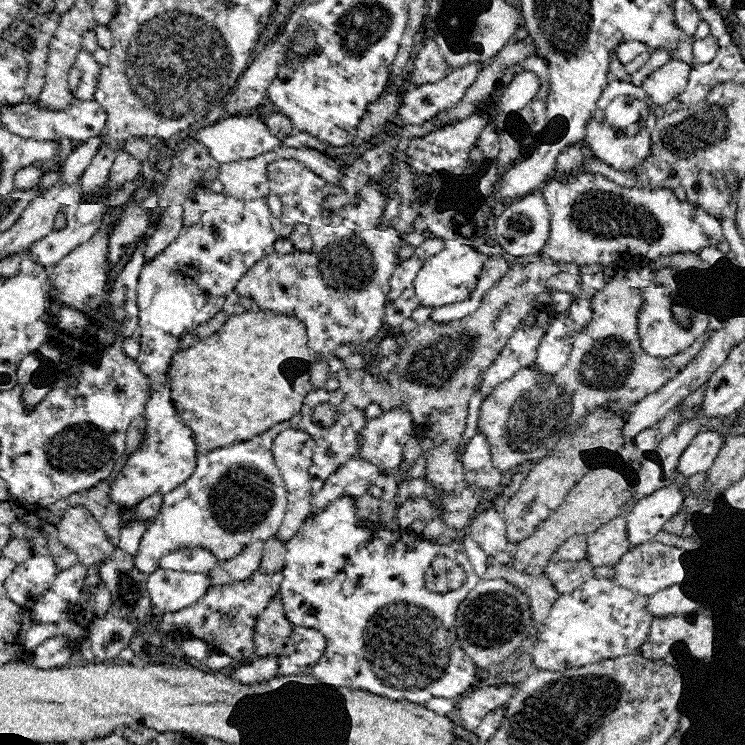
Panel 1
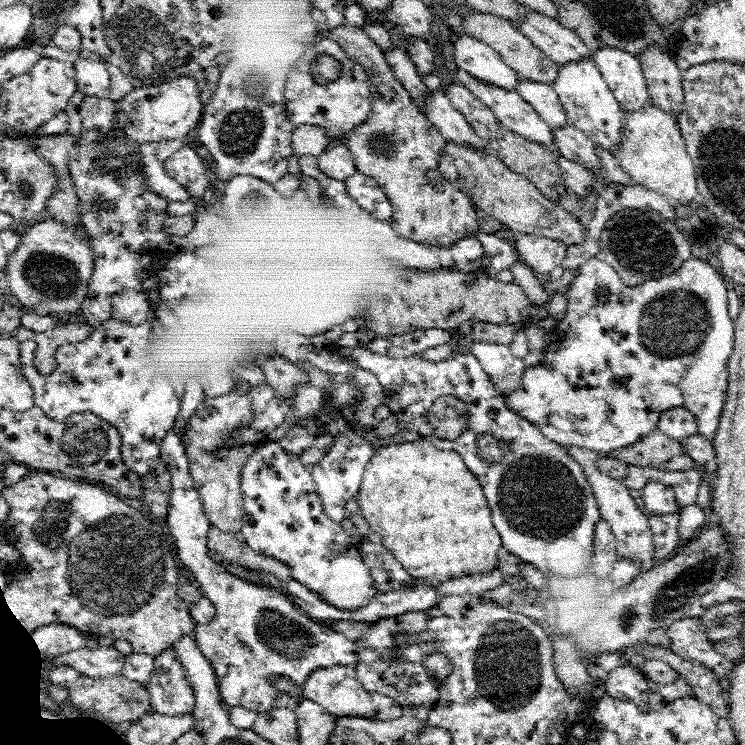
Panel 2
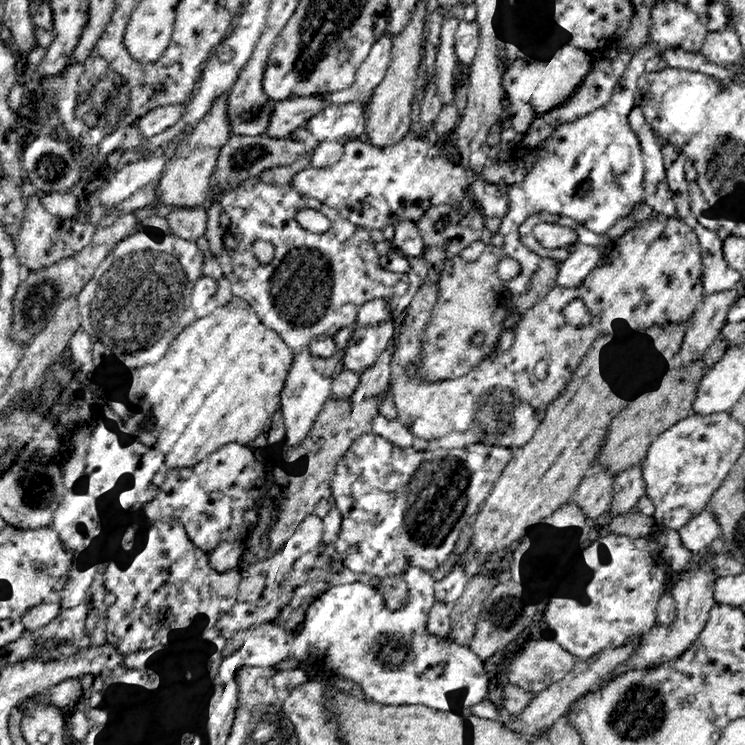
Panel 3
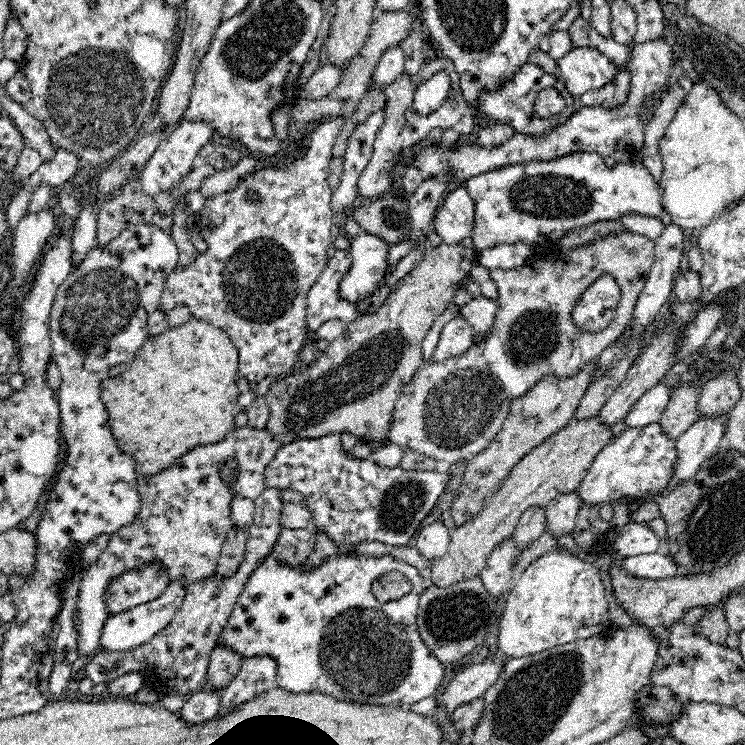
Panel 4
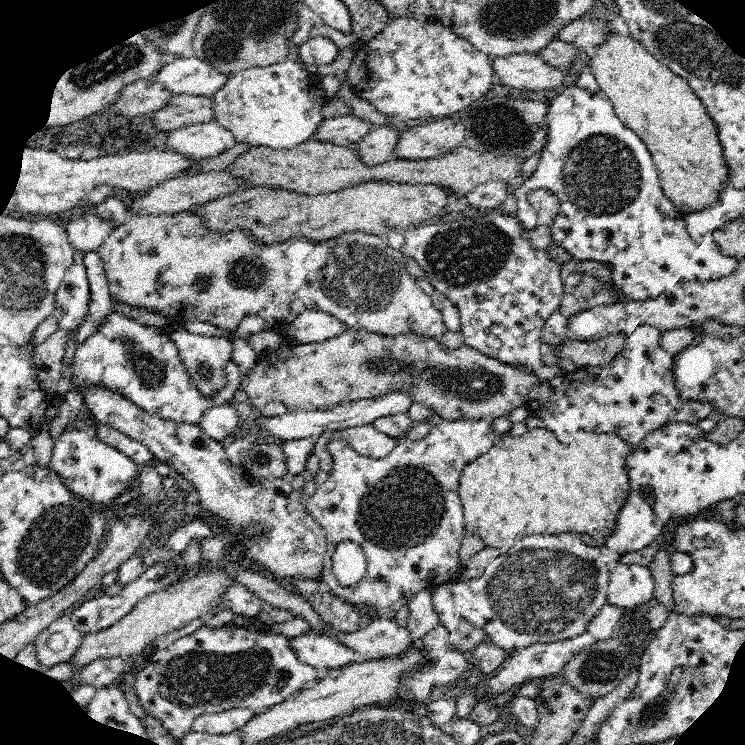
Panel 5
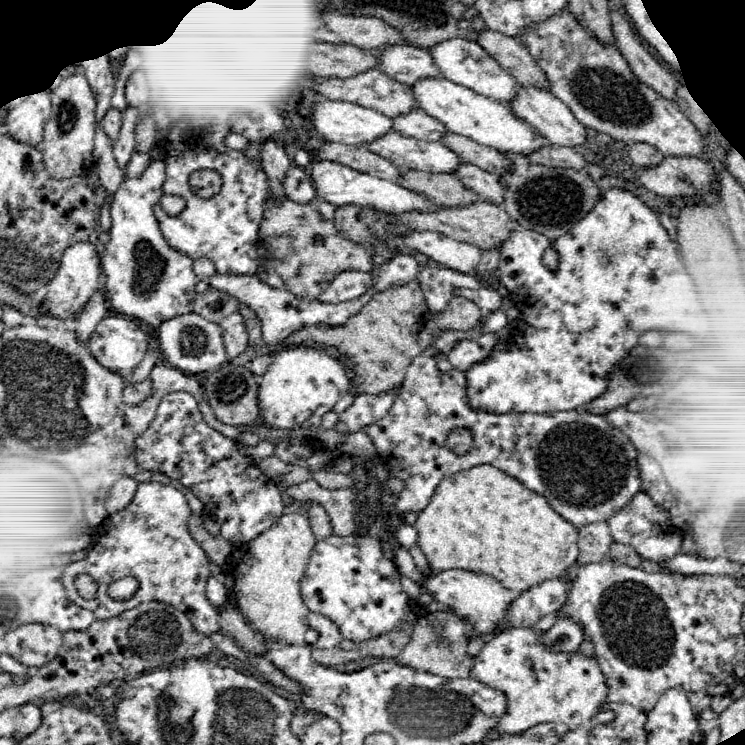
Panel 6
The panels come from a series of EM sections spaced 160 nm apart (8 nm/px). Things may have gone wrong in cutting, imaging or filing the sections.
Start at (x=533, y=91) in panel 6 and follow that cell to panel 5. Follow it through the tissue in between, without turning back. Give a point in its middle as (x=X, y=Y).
(x=412, y=68)

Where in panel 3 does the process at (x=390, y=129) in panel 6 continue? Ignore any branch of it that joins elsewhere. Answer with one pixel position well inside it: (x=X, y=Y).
(x=721, y=388)

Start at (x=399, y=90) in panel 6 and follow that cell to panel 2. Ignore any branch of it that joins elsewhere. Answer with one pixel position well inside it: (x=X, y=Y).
(x=532, y=62)

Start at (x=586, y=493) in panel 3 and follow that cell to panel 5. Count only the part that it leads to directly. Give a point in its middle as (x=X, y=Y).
(x=377, y=144)

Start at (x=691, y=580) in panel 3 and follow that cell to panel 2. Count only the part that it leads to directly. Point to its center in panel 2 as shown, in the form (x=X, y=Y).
(x=730, y=128)

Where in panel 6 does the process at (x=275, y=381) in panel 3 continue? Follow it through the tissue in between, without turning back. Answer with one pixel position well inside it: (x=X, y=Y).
(x=481, y=518)

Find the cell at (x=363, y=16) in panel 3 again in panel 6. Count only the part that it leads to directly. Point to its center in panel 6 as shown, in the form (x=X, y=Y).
(x=150, y=538)

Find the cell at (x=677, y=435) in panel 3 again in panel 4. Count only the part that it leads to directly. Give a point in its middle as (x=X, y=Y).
(x=640, y=463)

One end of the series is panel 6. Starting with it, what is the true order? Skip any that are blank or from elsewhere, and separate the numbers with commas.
6, 2, 1, 4, 5, 3

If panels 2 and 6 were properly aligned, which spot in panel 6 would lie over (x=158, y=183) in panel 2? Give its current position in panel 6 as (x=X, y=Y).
(x=94, y=377)

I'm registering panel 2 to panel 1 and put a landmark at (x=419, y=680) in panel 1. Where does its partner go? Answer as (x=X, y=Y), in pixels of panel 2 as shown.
(x=707, y=310)

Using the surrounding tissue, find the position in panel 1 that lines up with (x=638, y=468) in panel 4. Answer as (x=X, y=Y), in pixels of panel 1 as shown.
(x=698, y=493)

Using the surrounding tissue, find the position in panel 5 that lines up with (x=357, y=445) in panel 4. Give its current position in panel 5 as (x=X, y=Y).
(x=454, y=321)

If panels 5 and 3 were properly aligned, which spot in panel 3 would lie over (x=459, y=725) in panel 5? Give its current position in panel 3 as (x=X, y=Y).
(x=111, y=150)

